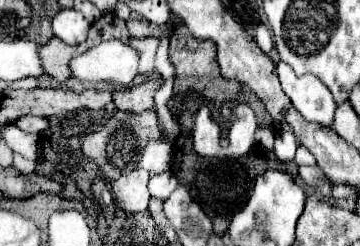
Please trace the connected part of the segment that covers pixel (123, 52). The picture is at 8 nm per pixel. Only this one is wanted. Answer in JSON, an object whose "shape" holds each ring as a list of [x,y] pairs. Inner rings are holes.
{"shape":[[[111,39],[69,61],[71,75],[81,81],[111,81],[129,85],[137,75],[137,53],[129,45]]]}

